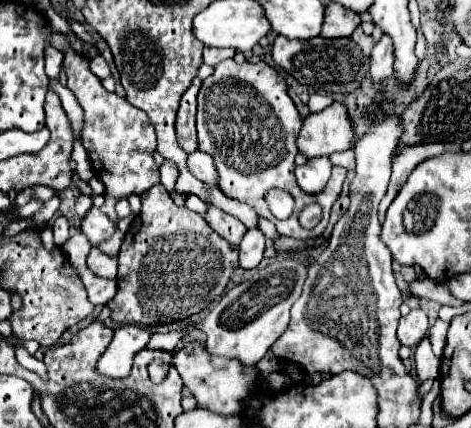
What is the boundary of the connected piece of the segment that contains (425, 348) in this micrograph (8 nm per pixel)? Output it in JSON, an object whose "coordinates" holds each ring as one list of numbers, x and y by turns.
{"coordinates":[[424,337,414,351,414,371,420,381,426,381,430,377,436,379,440,375,440,359,434,357,428,337]]}

